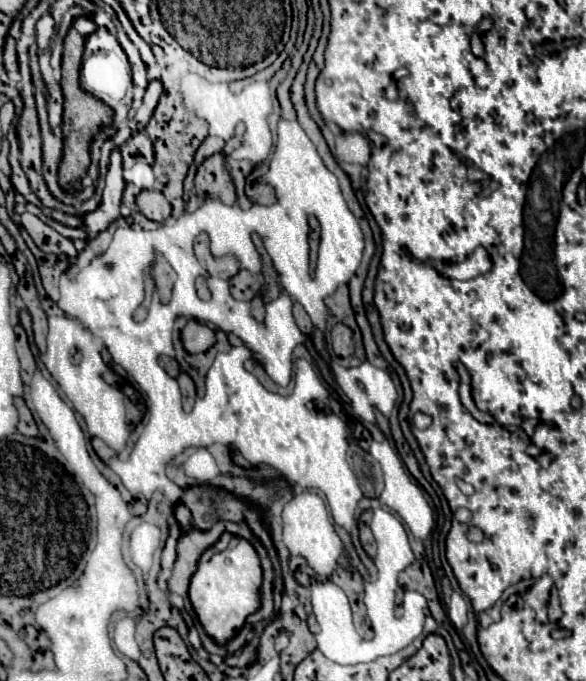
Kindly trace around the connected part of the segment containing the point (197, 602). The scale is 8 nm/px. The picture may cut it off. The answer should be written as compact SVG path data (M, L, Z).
M225 532L199 560L197 572L191 578L189 598L203 628L219 644L235 636L235 630L245 624L245 618L261 608L263 568L255 546L241 536Z

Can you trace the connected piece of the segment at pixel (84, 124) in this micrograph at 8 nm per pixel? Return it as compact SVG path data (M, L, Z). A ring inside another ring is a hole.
M71 28L65 36L65 50L63 50L63 64L61 64L61 88L65 96L65 112L63 112L63 138L65 138L65 150L63 150L63 160L59 166L59 184L65 192L79 192L81 180L87 174L87 168L91 164L89 156L89 146L93 140L93 134L111 124L113 110L105 102L97 100L95 96L87 94L81 84L79 84L79 70L81 70L81 56L83 56L83 46L85 46L85 36L79 34L75 28Z

